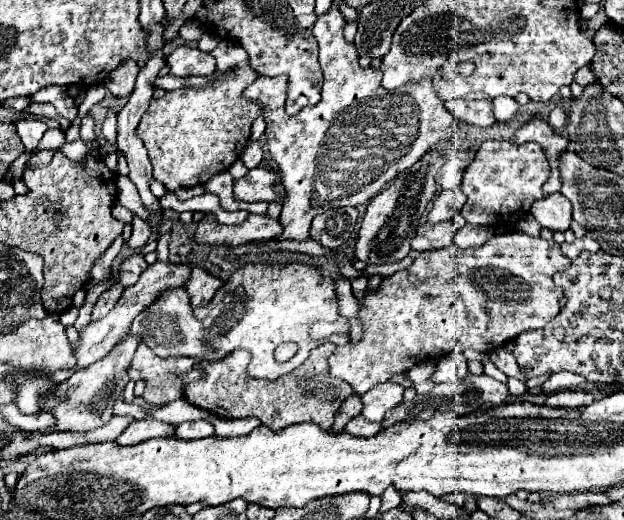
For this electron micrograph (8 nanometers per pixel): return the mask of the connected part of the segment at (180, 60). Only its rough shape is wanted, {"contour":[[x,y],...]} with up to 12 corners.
{"contour":[[190,46],[166,62],[174,76],[212,76],[216,60]]}

